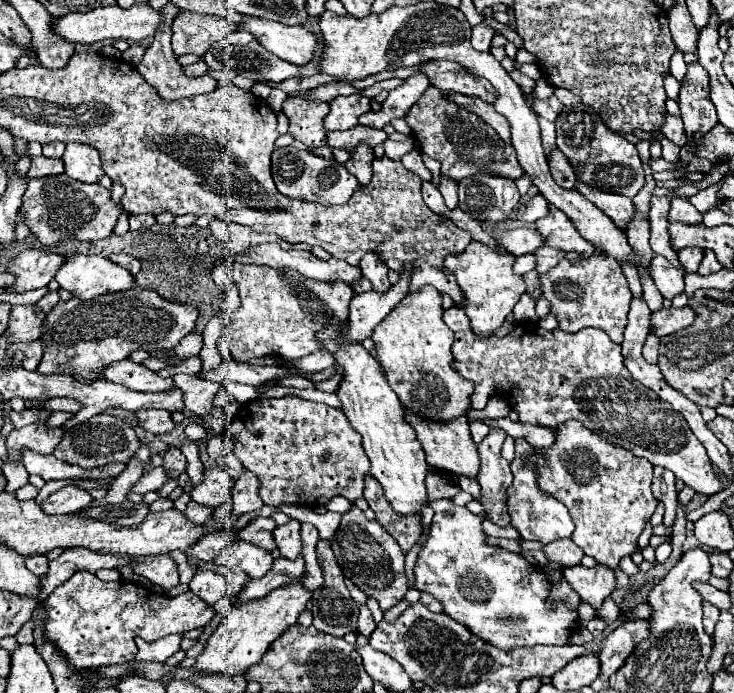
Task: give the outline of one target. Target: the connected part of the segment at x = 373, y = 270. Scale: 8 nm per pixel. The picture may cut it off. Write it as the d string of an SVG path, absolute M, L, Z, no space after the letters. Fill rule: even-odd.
M368 253L368 257L364 257L364 261L360 261L360 269L362 275L368 277L374 285L374 291L388 291L390 281L388 281L388 265L384 265L384 261L380 261L380 257L376 257L376 253Z

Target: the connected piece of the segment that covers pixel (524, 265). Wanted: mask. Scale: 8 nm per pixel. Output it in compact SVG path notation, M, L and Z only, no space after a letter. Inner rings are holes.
M522 255L522 257L516 257L516 263L514 263L514 271L518 275L524 275L528 271L532 271L536 267L536 259L534 255Z

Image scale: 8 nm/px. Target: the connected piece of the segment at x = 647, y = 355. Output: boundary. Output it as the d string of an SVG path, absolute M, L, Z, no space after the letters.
M648 335L646 345L644 345L644 359L648 363L656 363L658 361L658 337L656 335Z

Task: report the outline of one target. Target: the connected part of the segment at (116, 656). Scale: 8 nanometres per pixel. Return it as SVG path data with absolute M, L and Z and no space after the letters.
M78 571L78 573L74 573L72 579L62 583L60 587L56 587L50 593L50 597L44 601L44 609L46 609L44 637L48 637L48 641L52 641L52 645L60 647L60 653L64 653L64 657L68 657L68 663L72 665L72 669L88 669L88 667L130 661L138 653L138 647L134 643L136 637L142 637L144 641L152 643L170 633L186 633L190 629L204 627L214 617L214 609L204 605L204 601L200 601L200 597L196 597L192 591L186 591L172 599L172 597L158 595L154 591L148 591L146 587L134 585L124 579L106 583L88 571Z

